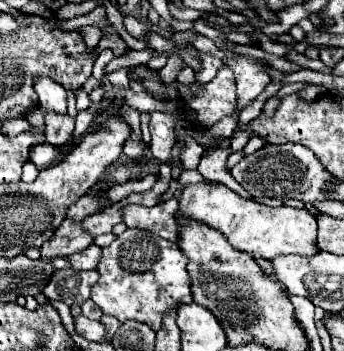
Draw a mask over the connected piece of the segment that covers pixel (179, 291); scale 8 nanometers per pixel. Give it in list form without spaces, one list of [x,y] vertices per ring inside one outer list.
[[[128,228],[124,234],[116,236],[116,240],[108,248],[102,248],[102,258],[96,266],[96,272],[100,274],[100,278],[92,288],[92,300],[102,308],[104,314],[110,314],[120,322],[138,320],[142,324],[148,324],[154,332],[158,332],[162,328],[162,318],[168,310],[172,310],[178,304],[192,302],[186,264],[188,264],[188,258],[182,254],[180,248],[176,248],[174,242],[158,238],[140,228]]]

